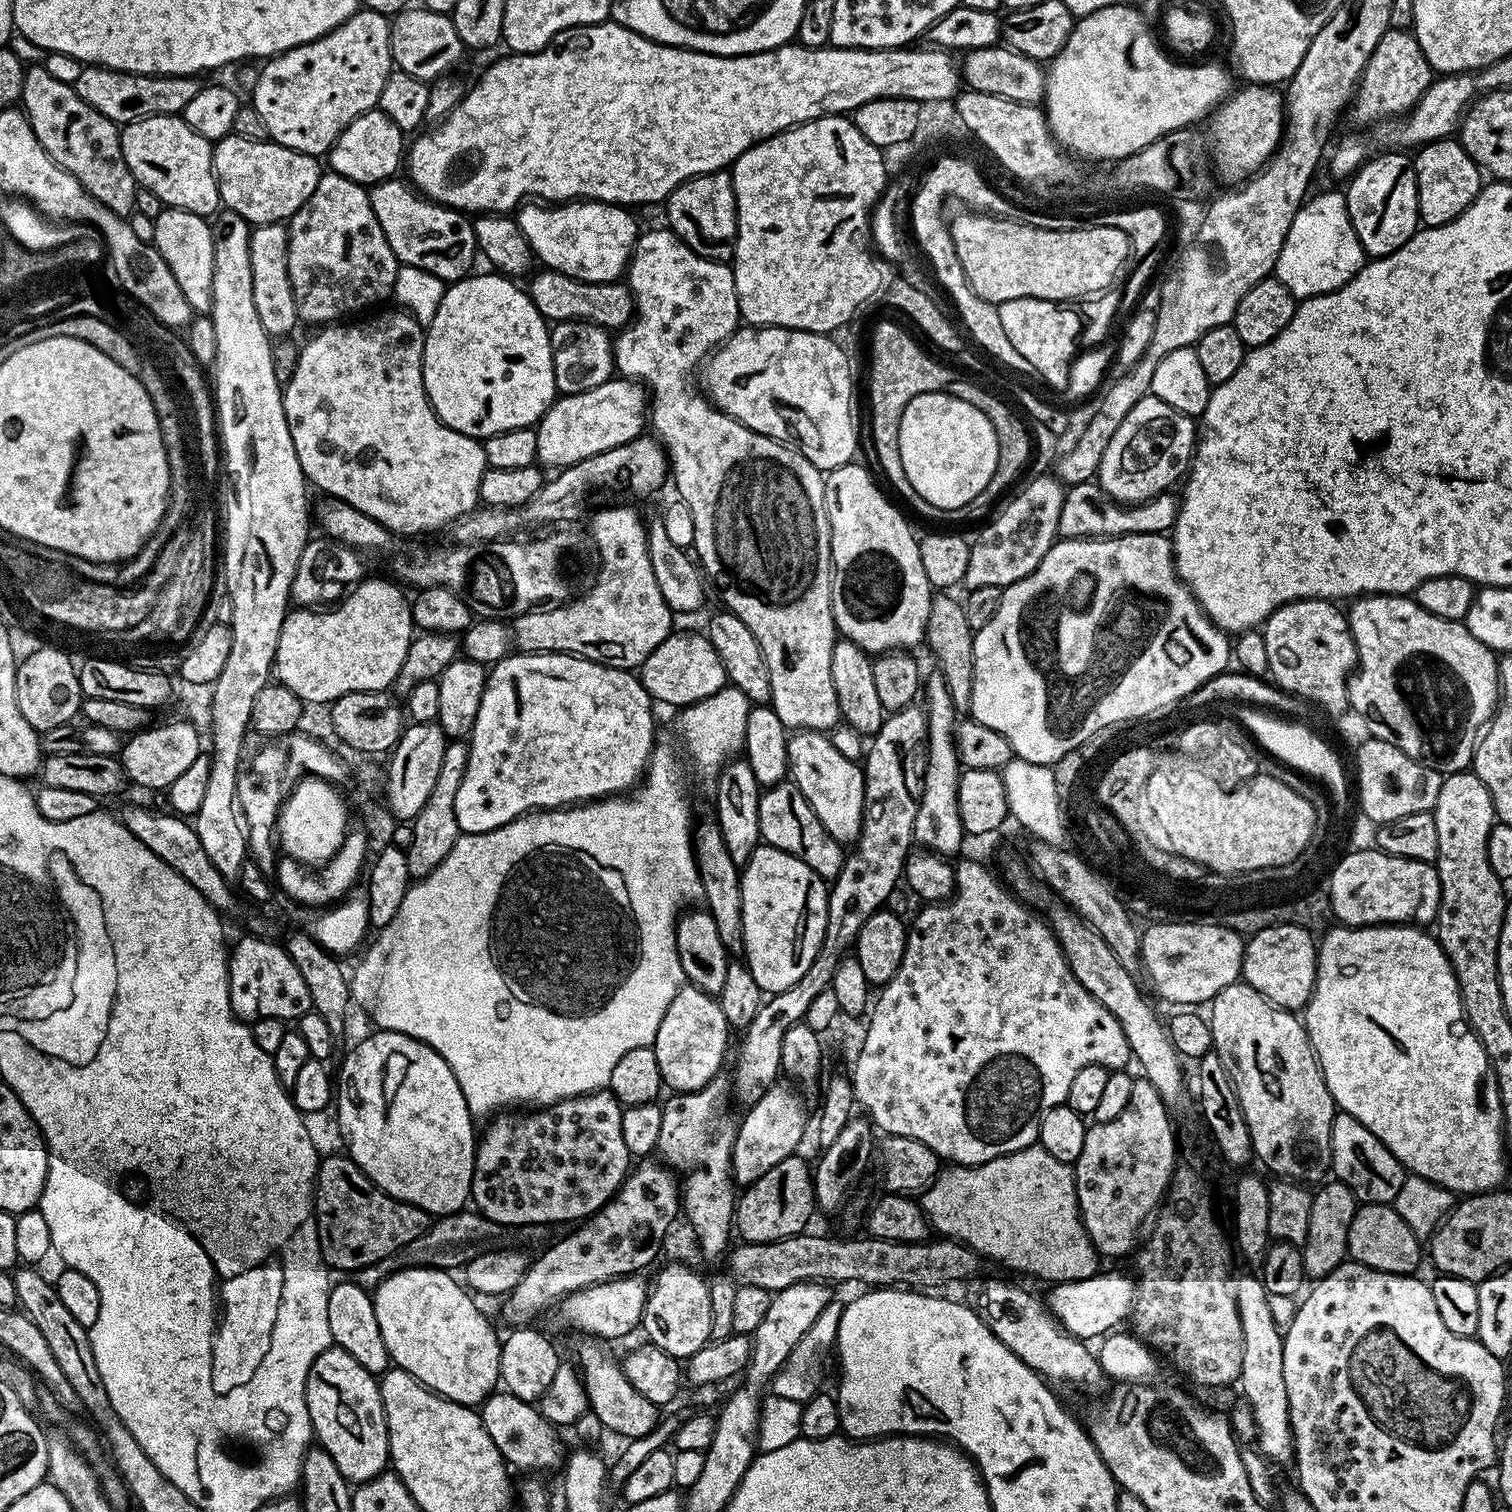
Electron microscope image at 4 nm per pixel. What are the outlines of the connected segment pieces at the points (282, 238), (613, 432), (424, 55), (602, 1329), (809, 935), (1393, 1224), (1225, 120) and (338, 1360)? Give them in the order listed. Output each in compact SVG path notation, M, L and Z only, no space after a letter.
M283 223L257 224L251 229L250 238L250 282L254 290L254 310L258 310L258 322L269 338L288 338L293 335L296 324L301 323L298 306L294 302L294 290L290 290L290 270L286 266L288 257L288 230Z
M611 378L584 393L561 395L552 401L552 405L545 410L544 416L535 425L536 437L538 438L536 459L545 469L559 470L568 468L571 464L582 462L586 458L594 458L594 454L614 450L614 446L622 446L626 442L638 438L645 431L646 417L649 412L649 393L646 391L645 385L634 380Z
M409 6L391 17L390 50L393 65L399 71L425 82L435 82L455 66L466 52L454 30L451 15L435 12L423 6Z
M639 1275L618 1276L614 1280L603 1280L600 1284L591 1284L577 1292L571 1292L559 1301L560 1320L577 1328L580 1334L599 1338L605 1342L613 1342L619 1336L628 1336L641 1327L644 1319L644 1304L648 1300L647 1283L640 1281Z
M761 843L743 865L740 873L742 890L742 926L744 956L761 993L775 994L794 986L824 941L828 921L826 882L806 862L777 848Z
M1360 1204L1354 1214L1354 1222L1350 1222L1348 1256L1355 1263L1365 1264L1379 1272L1399 1276L1415 1273L1420 1264L1420 1244L1414 1230L1406 1226L1392 1204Z
M1248 84L1237 87L1232 95L1216 105L1207 117L1206 140L1210 145L1210 158L1214 172L1224 180L1244 182L1256 175L1280 147L1286 129L1286 100L1275 87L1262 84Z
M330 1346L314 1358L308 1371L304 1397L315 1439L319 1447L334 1458L334 1466L338 1466L345 1480L373 1480L389 1467L388 1427L377 1377L362 1370L346 1350Z

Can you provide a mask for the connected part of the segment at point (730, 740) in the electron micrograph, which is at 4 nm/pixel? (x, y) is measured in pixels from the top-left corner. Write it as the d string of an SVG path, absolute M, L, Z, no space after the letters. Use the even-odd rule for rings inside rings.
M726 686L710 698L700 700L679 709L680 717L676 720L676 732L688 751L688 756L705 772L709 778L715 777L736 751L744 748L746 722L750 711L750 702L742 690Z

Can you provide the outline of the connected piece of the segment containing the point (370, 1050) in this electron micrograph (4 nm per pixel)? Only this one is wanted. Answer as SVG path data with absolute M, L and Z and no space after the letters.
M383 1030L373 1031L373 1036L368 1036L365 1040L360 1040L348 1053L344 1056L344 1061L340 1064L340 1076L338 1072L338 1079L334 1084L334 1109L336 1108L336 1120L340 1123L340 1132L344 1135L344 1144L346 1147L347 1155L351 1156L353 1162L357 1164L361 1170L368 1175L375 1183L376 1187L382 1189L386 1195L392 1196L396 1200L401 1200L407 1204L413 1204L418 1206L424 1212L431 1214L433 1217L439 1218L441 1216L449 1216L452 1212L459 1212L469 1203L472 1194L472 1175L474 1174L474 1162L476 1161L476 1146L478 1143L478 1132L472 1129L472 1124L474 1124L474 1117L470 1114L470 1110L466 1106L466 1098L462 1094L462 1090L458 1086L458 1078L454 1078L454 1074L450 1070L450 1066L446 1066L446 1062L435 1052L432 1047L428 1044L422 1043L420 1040L416 1040L413 1036L407 1036L401 1032L386 1032Z

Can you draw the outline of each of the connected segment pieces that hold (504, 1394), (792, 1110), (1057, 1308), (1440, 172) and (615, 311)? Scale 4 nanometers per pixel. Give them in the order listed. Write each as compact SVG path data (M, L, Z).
M497 1390L479 1405L478 1411L486 1426L486 1434L494 1438L494 1446L498 1446L505 1461L513 1469L525 1468L528 1471L525 1473L540 1474L543 1468L552 1468L556 1463L561 1463L557 1425L551 1424L535 1403L520 1400L513 1392Z
M777 1082L758 1102L754 1102L739 1121L736 1145L732 1151L732 1175L740 1186L753 1184L766 1170L774 1170L778 1162L793 1155L804 1136L804 1114L792 1089L787 1083Z
M1097 1272L1089 1279L1078 1279L1073 1281L1059 1281L1055 1283L1048 1296L1046 1295L1046 1305L1052 1316L1063 1326L1071 1336L1079 1338L1085 1342L1092 1342L1092 1339L1101 1339L1110 1331L1113 1331L1123 1319L1124 1321L1131 1315L1133 1303L1136 1300L1136 1283L1131 1275L1124 1275L1120 1272Z
M1445 138L1423 145L1415 153L1416 185L1418 186L1418 210L1420 224L1425 228L1437 228L1456 220L1474 202L1482 187L1482 169L1460 145L1459 139Z
M544 268L534 276L527 281L526 291L545 321L584 321L607 330L619 330L634 319L634 301L627 283L582 282L552 268Z

